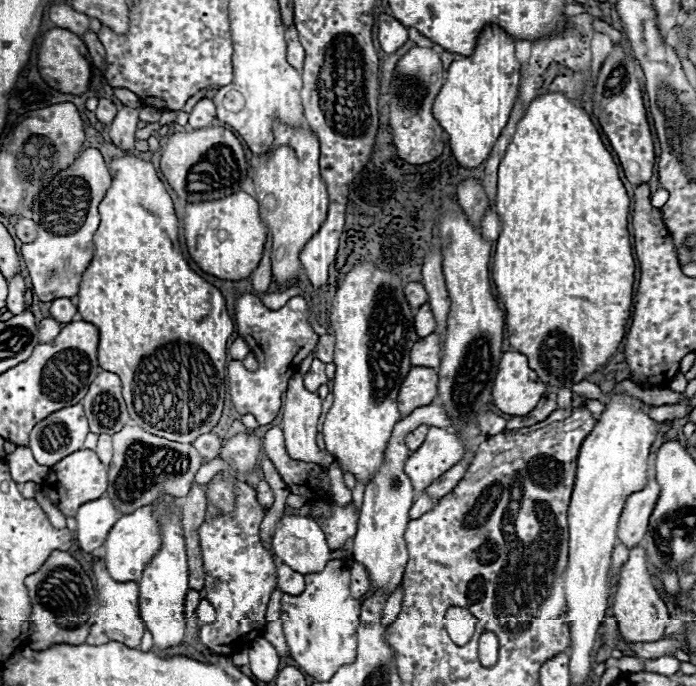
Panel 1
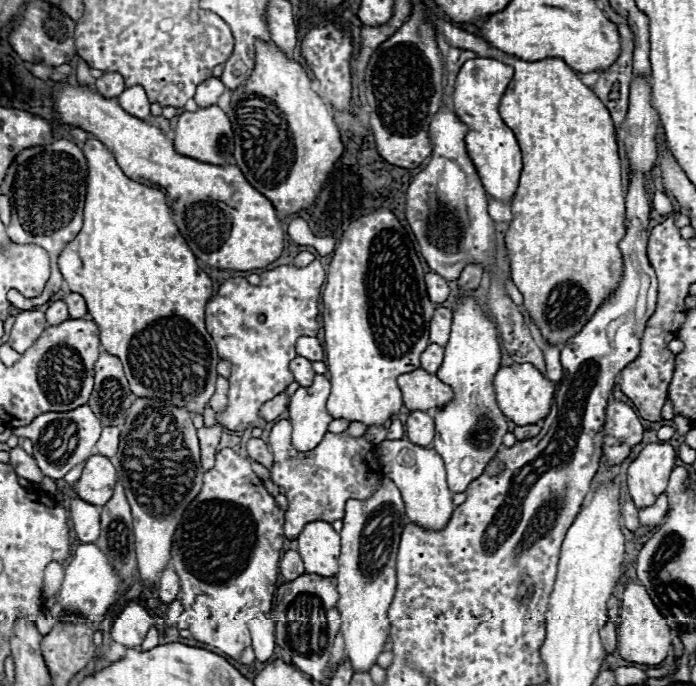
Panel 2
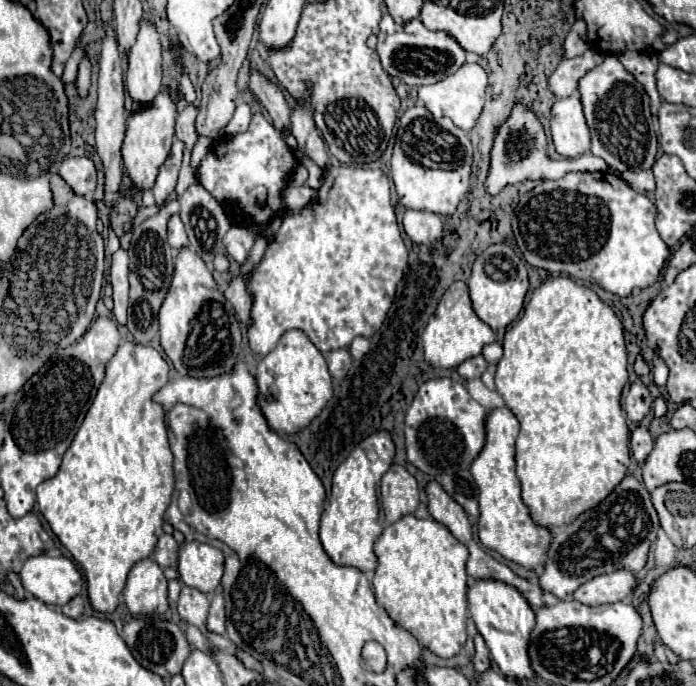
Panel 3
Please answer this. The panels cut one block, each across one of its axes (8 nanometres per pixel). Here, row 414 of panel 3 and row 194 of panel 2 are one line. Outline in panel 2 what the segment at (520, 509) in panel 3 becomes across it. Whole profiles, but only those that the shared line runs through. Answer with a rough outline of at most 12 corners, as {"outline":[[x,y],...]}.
{"outline":[[494,58],[458,72],[454,112],[490,198],[512,202],[522,172],[498,114],[514,68]]}

